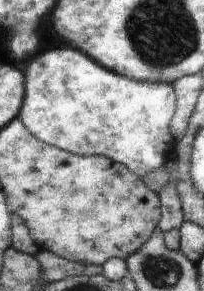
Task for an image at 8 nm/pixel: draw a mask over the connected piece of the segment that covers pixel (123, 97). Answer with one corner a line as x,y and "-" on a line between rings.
53,48
35,54
27,60
23,74
25,94
18,118
35,138
44,143
79,156
103,155
128,166
143,182
147,175
165,167
165,156
175,152
173,142
177,144
177,141
170,130
170,121
177,112
172,85
129,80
125,75
119,76
115,71
101,68
83,52
71,48

